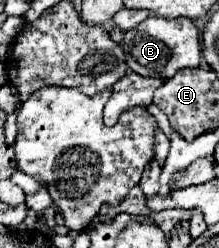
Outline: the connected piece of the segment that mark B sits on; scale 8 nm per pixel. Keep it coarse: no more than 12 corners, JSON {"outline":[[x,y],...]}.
{"outline":[[189,18],[143,20],[125,32],[127,66],[169,80],[201,62]]}

